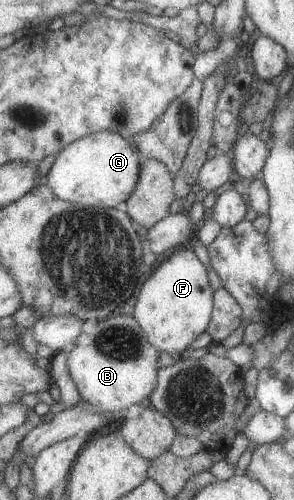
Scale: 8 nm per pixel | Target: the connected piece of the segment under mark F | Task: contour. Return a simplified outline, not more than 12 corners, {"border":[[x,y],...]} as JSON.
{"border":[[181,247],[146,283],[134,315],[156,348],[186,356],[215,292]]}

